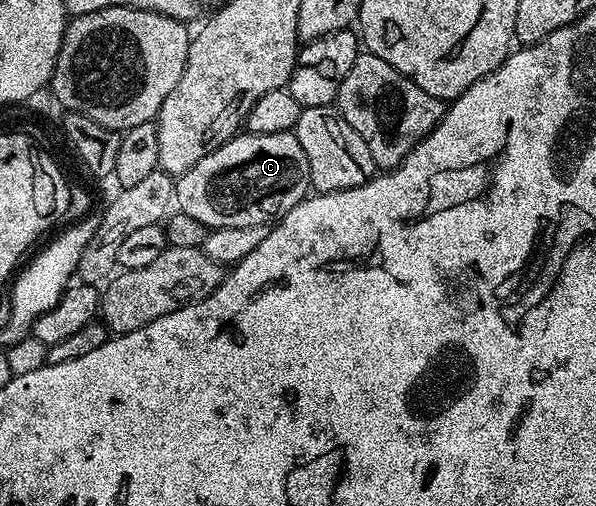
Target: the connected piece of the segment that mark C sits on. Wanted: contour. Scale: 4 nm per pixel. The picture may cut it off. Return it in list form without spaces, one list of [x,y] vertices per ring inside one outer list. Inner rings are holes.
[[[293,131],[251,135],[238,133],[222,142],[219,149],[209,151],[187,173],[175,183],[175,203],[187,217],[195,217],[206,229],[214,227],[246,227],[247,225],[269,225],[286,215],[310,194],[307,153],[299,145]]]

